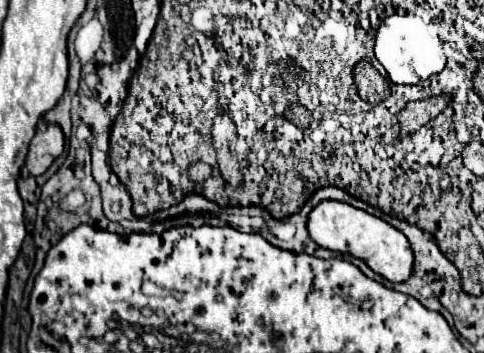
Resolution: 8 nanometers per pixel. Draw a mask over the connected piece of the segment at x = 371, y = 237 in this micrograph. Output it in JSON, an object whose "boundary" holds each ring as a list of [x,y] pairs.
{"boundary":[[[323,200],[309,212],[307,232],[317,246],[327,250],[337,250],[343,254],[353,254],[361,258],[375,274],[381,274],[389,282],[405,282],[411,274],[413,258],[405,234],[365,210],[353,208],[337,200]]]}

